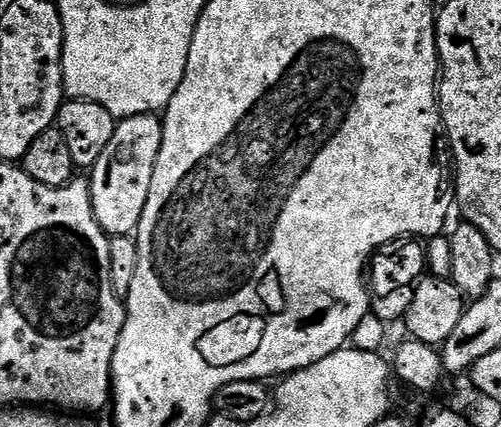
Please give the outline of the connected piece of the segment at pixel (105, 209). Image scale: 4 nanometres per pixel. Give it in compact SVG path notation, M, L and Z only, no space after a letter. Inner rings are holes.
M157 114L125 117L117 124L114 139L110 139L98 163L92 166L92 206L105 233L113 237L135 234L150 195L150 179L154 179L154 163L158 159L158 151L162 151L163 134L164 122Z

